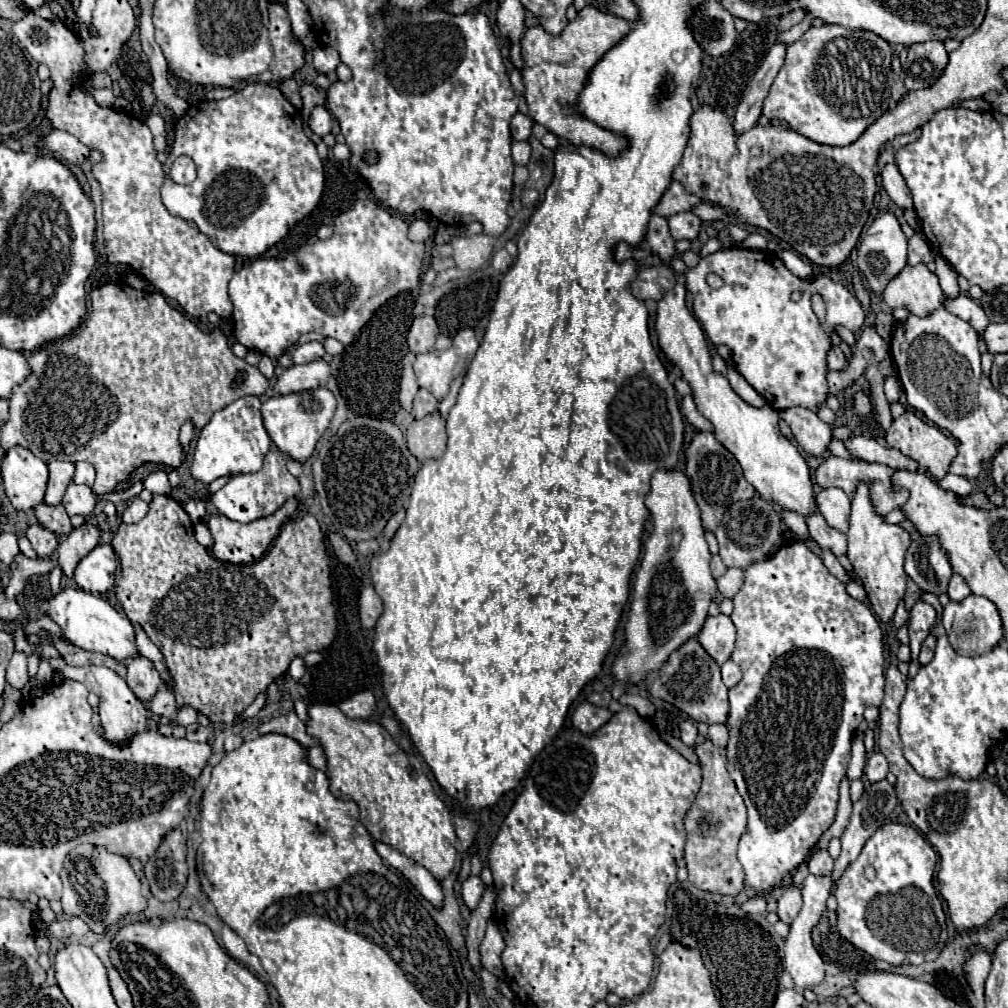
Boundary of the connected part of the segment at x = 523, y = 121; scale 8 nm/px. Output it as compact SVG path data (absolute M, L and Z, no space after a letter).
M517 113L511 119L511 135L515 141L527 141L531 135L531 129L533 129L533 121L527 115Z

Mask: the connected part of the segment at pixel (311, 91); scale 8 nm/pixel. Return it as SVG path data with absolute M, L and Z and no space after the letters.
M311 83L301 87L301 97L303 97L303 109L305 111L311 111L317 105L325 105L325 101L327 101L327 93L323 89L317 89Z

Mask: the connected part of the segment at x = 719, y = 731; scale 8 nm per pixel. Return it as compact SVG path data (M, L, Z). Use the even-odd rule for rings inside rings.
M709 725L709 739L715 747L727 747L729 731L725 725Z

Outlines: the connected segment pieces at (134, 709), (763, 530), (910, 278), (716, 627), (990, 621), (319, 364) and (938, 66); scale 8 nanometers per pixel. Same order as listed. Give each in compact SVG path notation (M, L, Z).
M34 644L34 647L48 658L54 670L60 670L67 679L75 679L75 681L83 683L89 691L93 691L99 697L99 701L101 701L99 703L99 715L101 715L101 723L105 727L103 737L107 741L121 743L121 741L127 741L133 733L139 733L139 731L147 729L147 709L145 709L145 705L135 697L135 693L129 689L125 679L121 679L113 669L96 665L89 665L87 667L70 666L65 663L54 646Z
M755 495L749 501L737 501L729 507L721 525L715 531L715 537L719 541L719 555L723 563L727 567L745 569L755 561L769 559L783 545L781 517L769 501L763 501L759 495Z
M927 265L905 267L883 291L883 301L893 307L905 307L917 317L927 317L943 305L945 293L939 287L935 273Z
M723 613L717 617L707 617L701 633L697 635L697 641L715 659L717 665L723 665L731 657L735 645L735 625L731 617Z
M969 595L967 599L955 603L951 601L945 611L943 611L943 627L947 631L949 643L951 647L959 653L959 655L967 655L967 657L977 657L983 653L989 653L991 649L995 649L997 645L1001 645L1003 641L1003 623L1001 623L1001 615L995 607L993 601L989 601L987 597L977 597L977 595Z
M317 359L305 365L293 365L277 377L275 391L281 395L289 395L297 391L319 389L327 385L329 377L331 377L331 367L325 359Z
M925 41L911 45L905 63L905 87L909 91L931 87L945 71L949 55L943 41Z

